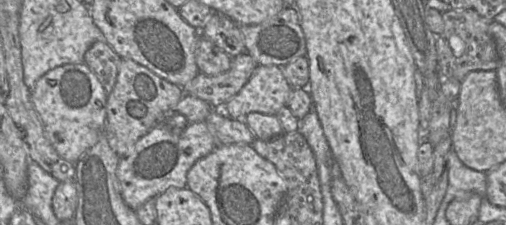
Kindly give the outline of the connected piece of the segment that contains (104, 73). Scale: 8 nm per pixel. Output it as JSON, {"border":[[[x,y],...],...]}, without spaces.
{"border":[[[104,39],[95,41],[84,56],[84,63],[95,73],[107,94],[116,83],[121,60]]]}

